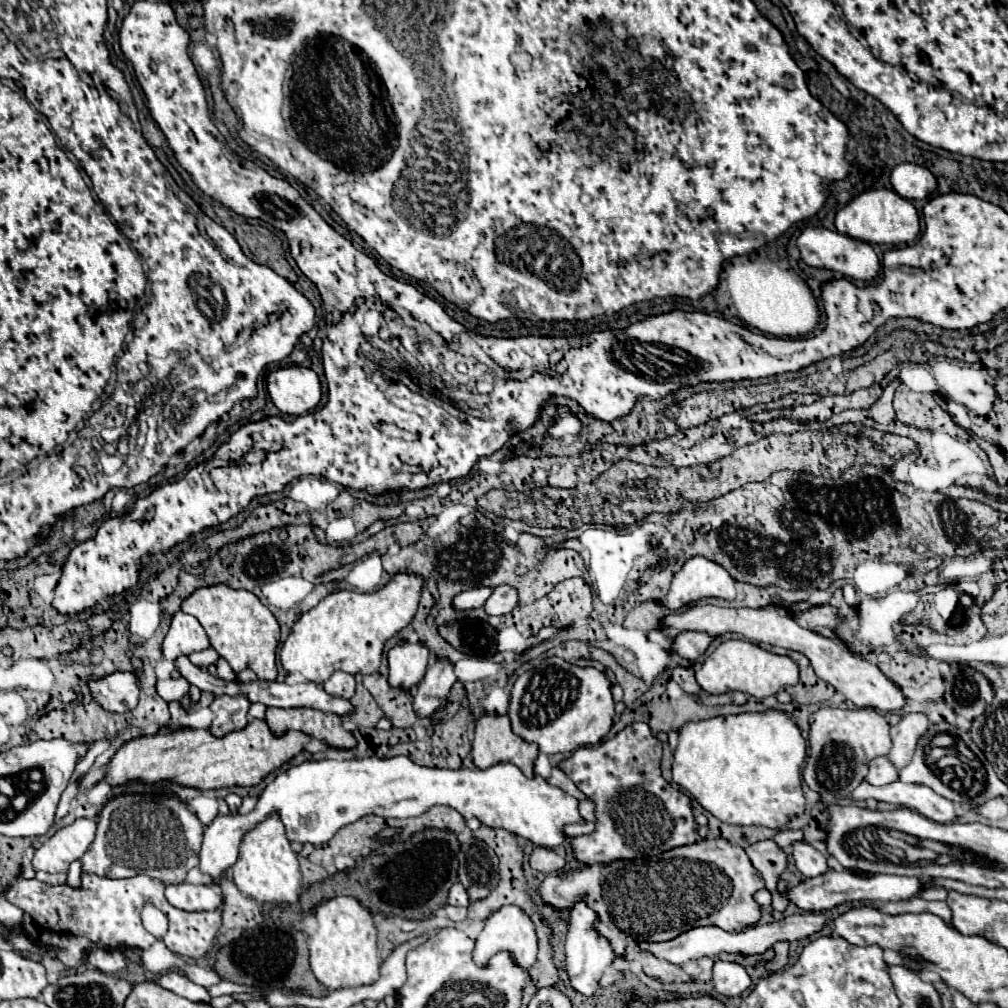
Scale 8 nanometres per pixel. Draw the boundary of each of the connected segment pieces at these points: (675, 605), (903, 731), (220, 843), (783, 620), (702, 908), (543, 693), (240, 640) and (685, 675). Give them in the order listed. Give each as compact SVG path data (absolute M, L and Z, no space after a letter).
M692 557L674 575L664 605L670 611L678 611L706 597L732 601L736 597L736 581L718 563L708 561L704 557Z
M910 713L890 729L892 749L888 753L888 759L896 769L902 769L906 767L906 763L910 763L916 743L926 733L926 729L928 729L928 719L922 713Z
M368 757L368 759L342 759L342 761L304 761L302 765L294 765L288 771L276 775L276 779L264 789L264 793L258 799L258 805L246 813L246 815L218 815L212 825L204 831L204 843L200 851L200 869L210 875L212 879L218 879L230 865L236 863L238 847L246 831L254 829L260 821L264 821L270 815L276 815L286 829L286 837L290 841L298 843L326 843L330 841L336 831L344 825L350 825L358 821L364 815L380 815L380 817L416 817L428 811L434 805L450 805L458 813L464 815L464 819L478 817L484 825L488 827L500 827L506 829L514 835L520 835L524 839L530 839L536 845L544 847L558 847L564 843L564 827L572 823L586 823L584 817L578 811L578 799L570 797L558 787L552 787L548 781L544 781L540 775L534 779L528 779L518 767L510 763L498 763L492 765L490 769L430 769L412 763L408 757L392 757L392 759L378 759L378 757Z
M692 605L684 613L670 613L664 619L664 625L668 629L686 629L686 631L704 631L710 635L724 635L724 633L740 633L750 641L762 641L776 647L792 649L802 655L806 655L820 679L830 683L838 693L844 695L844 699L852 701L856 707L864 709L876 709L882 713L888 711L900 711L906 703L902 691L872 663L860 659L854 655L842 641L832 641L826 637L820 637L802 625L798 625L792 617L780 617L774 607L766 609L724 609L714 605Z
M718 837L718 839L702 839L692 845L682 845L682 847L664 851L660 857L616 859L614 863L594 863L594 865L586 865L582 869L562 871L560 875L548 875L540 883L538 893L540 893L542 901L546 905L554 907L556 911L570 911L574 907L574 903L584 901L598 915L594 929L598 931L598 935L602 935L604 939L610 941L610 945L618 957L624 957L626 961L642 963L644 973L660 983L686 983L686 981L694 981L694 979L680 965L656 959L652 953L640 949L638 943L642 939L650 941L650 943L670 941L688 929L706 927L706 925L718 925L720 929L730 931L730 933L752 927L760 921L760 915L762 915L760 905L754 901L754 893L760 889L764 889L762 875L758 875L758 871L754 871L754 865L750 863L746 851L738 845L728 843L722 837Z
M560 657L542 659L534 669L518 677L512 687L508 717L512 731L536 743L540 753L572 753L578 747L598 745L612 727L614 701L610 681L594 667L578 667Z
M228 585L202 587L182 603L182 611L200 621L210 637L210 645L230 663L236 673L250 667L258 679L276 679L276 647L280 641L280 625L272 611L262 605L254 593L244 589L236 591Z
M676 667L676 669L672 671L672 679L674 679L688 695L700 693L700 685L696 683L694 673L692 673L690 669L686 669L686 667Z

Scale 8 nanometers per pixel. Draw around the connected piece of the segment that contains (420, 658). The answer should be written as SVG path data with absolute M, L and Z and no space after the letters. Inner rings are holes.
M400 643L388 653L388 683L394 689L410 691L426 673L428 649L422 643Z

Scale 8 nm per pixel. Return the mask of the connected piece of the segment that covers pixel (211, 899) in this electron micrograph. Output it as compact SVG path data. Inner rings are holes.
M178 883L166 887L166 899L182 911L214 911L222 905L222 891L216 885Z

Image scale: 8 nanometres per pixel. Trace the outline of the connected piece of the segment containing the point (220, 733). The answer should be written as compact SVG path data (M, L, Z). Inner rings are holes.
M242 695L236 697L216 697L210 705L212 713L214 713L214 721L210 725L210 733L214 737L224 737L230 731L238 731L246 727L246 715L248 715L248 707L250 701Z

